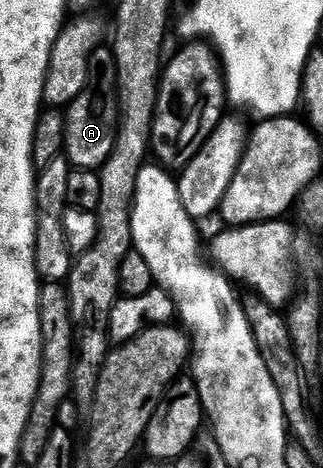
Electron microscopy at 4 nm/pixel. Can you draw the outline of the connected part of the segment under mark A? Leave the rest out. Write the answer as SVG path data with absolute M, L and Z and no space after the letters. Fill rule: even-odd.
M109 48L96 50L89 61L89 83L71 103L65 114L65 148L70 163L83 170L97 170L111 156L121 117L121 98L117 95L117 62Z

